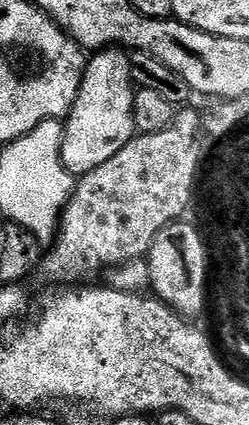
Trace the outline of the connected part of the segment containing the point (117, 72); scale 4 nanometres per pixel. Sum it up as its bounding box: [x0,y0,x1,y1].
[60,47,137,178]

